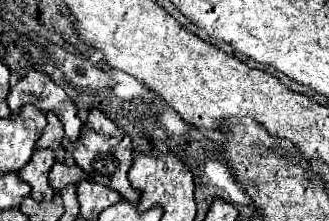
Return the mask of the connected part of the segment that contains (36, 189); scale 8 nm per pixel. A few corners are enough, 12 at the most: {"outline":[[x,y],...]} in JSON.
{"outline":[[37,149],[17,173],[35,201],[53,201],[49,171],[55,153]]}

